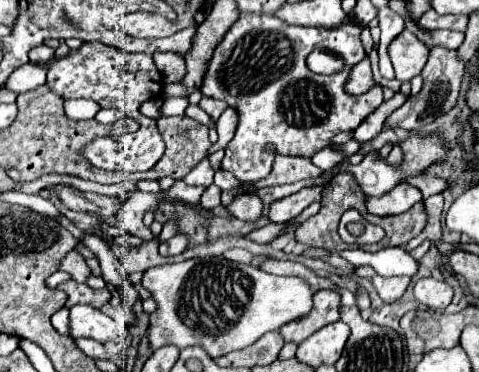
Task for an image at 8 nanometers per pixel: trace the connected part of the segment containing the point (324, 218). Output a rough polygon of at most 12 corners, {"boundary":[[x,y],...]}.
{"boundary":[[348,173],[334,177],[322,207],[294,233],[298,243],[330,253],[350,249],[338,223],[344,211],[366,217],[364,193]]}

